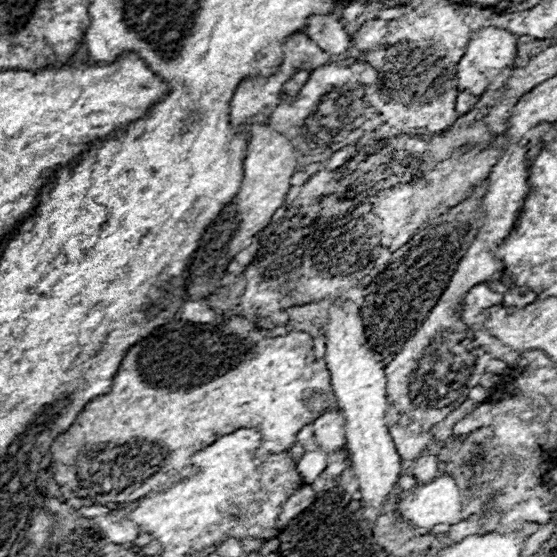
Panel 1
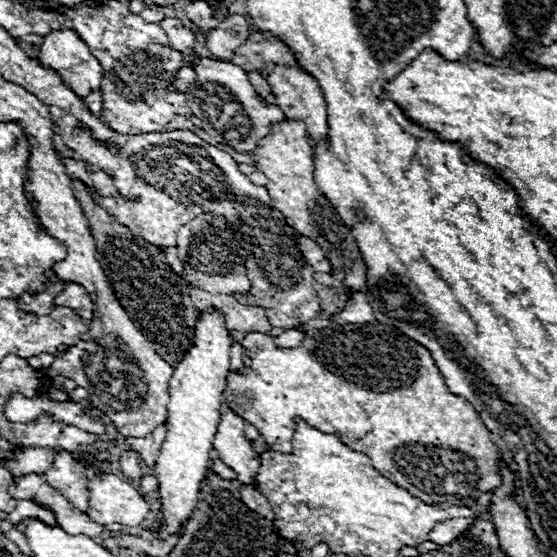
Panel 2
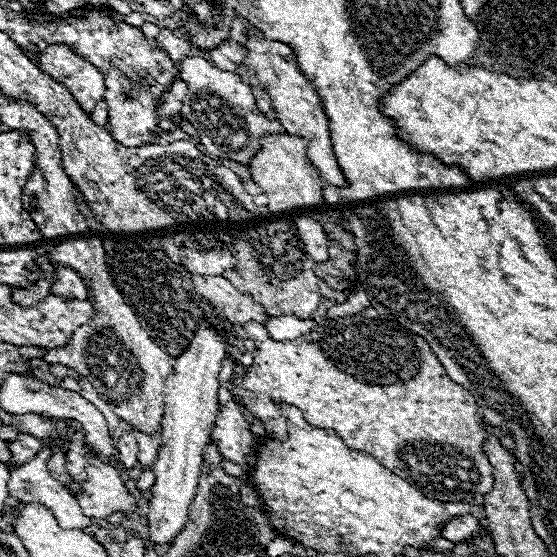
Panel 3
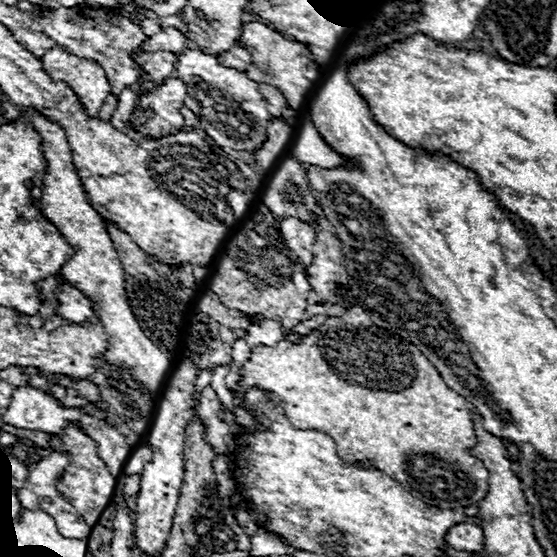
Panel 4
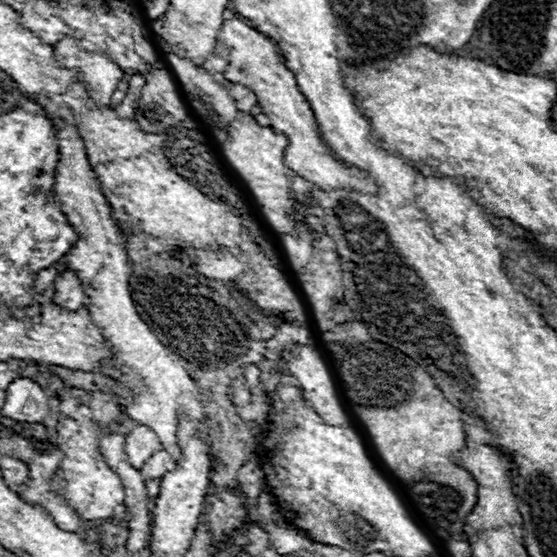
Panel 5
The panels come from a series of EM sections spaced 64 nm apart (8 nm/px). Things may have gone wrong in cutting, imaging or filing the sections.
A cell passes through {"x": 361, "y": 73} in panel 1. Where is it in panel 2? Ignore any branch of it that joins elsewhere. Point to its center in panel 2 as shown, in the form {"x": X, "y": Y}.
{"x": 185, "y": 78}

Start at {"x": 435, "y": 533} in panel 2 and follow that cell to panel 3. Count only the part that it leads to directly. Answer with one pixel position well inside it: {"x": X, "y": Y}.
{"x": 464, "y": 528}

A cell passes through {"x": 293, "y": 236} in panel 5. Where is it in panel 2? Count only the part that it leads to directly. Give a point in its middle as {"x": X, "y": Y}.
{"x": 314, "y": 254}

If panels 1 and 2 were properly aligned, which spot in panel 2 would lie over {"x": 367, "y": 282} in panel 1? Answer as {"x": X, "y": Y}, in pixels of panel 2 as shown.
{"x": 189, "y": 282}

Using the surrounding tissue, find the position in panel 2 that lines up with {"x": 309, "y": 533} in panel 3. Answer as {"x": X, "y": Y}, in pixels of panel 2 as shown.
{"x": 310, "y": 538}

